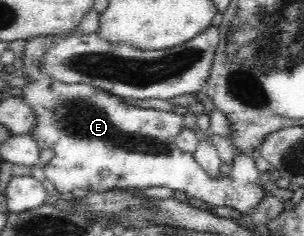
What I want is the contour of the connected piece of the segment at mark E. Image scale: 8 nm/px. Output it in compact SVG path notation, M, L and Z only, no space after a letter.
M38 36L29 39L22 53L22 75L27 81L23 89L23 99L36 113L37 123L29 136L36 141L40 149L51 149L54 158L43 168L45 179L54 185L59 193L68 193L73 189L87 189L90 192L105 192L114 188L146 189L146 187L170 187L176 191L184 191L188 198L200 199L212 207L228 205L246 215L260 204L266 196L259 183L261 171L256 168L251 156L239 156L235 169L229 177L210 177L210 174L196 162L192 153L182 151L175 142L176 136L183 130L184 118L176 112L140 108L128 105L120 96L96 86L85 83L67 84L50 79L37 71L37 58L55 38Z

